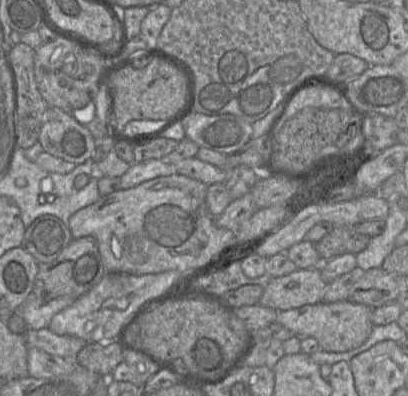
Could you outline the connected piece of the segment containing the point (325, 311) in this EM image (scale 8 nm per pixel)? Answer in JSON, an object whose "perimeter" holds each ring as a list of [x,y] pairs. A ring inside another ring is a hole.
{"perimeter":[[[351,300],[332,303],[319,302],[290,310],[277,311],[275,322],[297,337],[312,337],[317,340],[320,350],[326,352],[346,352],[361,346],[370,336],[373,308]]]}

